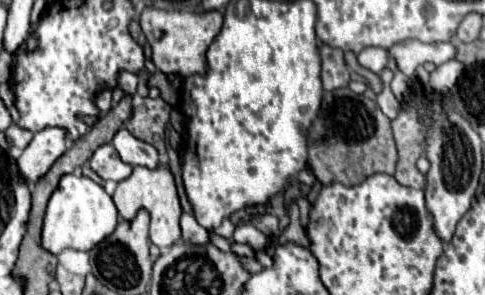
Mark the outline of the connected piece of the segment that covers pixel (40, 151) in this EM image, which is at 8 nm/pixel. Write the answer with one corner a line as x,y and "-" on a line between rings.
44,128
42,132
36,132
24,154
18,158
20,174
28,182
38,182
64,152
66,128

